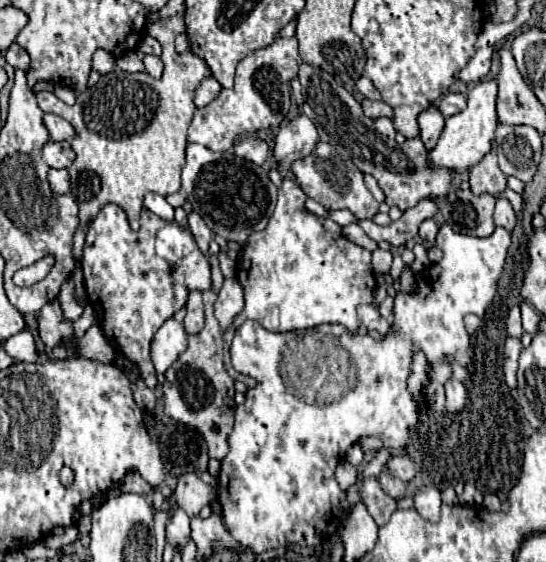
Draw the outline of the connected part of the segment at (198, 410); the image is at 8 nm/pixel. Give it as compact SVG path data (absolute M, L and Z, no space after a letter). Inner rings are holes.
M212 289L202 293L206 307L206 327L198 335L188 335L188 349L166 371L164 381L164 413L178 423L198 429L208 445L208 455L222 461L228 453L228 435L234 429L234 381L222 363L222 331L214 317L214 301L218 293ZM200 397L200 403L198 403Z

